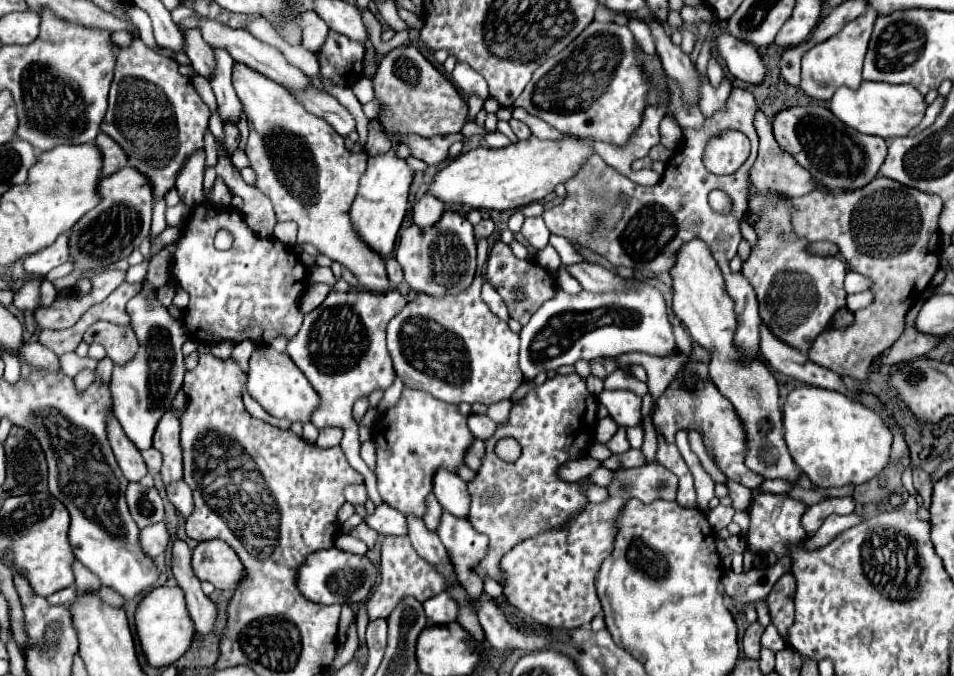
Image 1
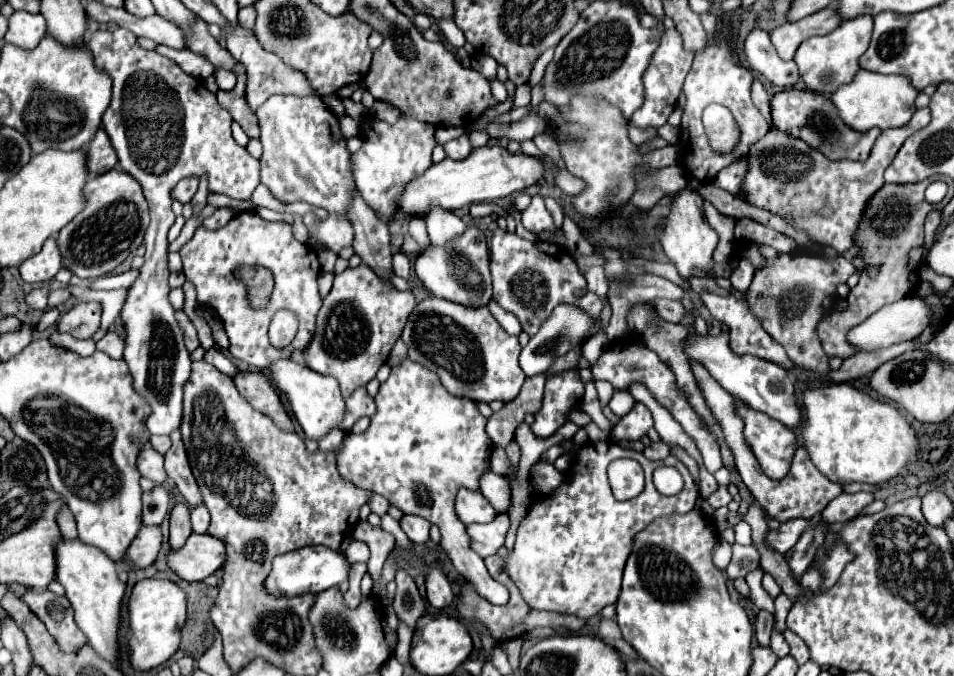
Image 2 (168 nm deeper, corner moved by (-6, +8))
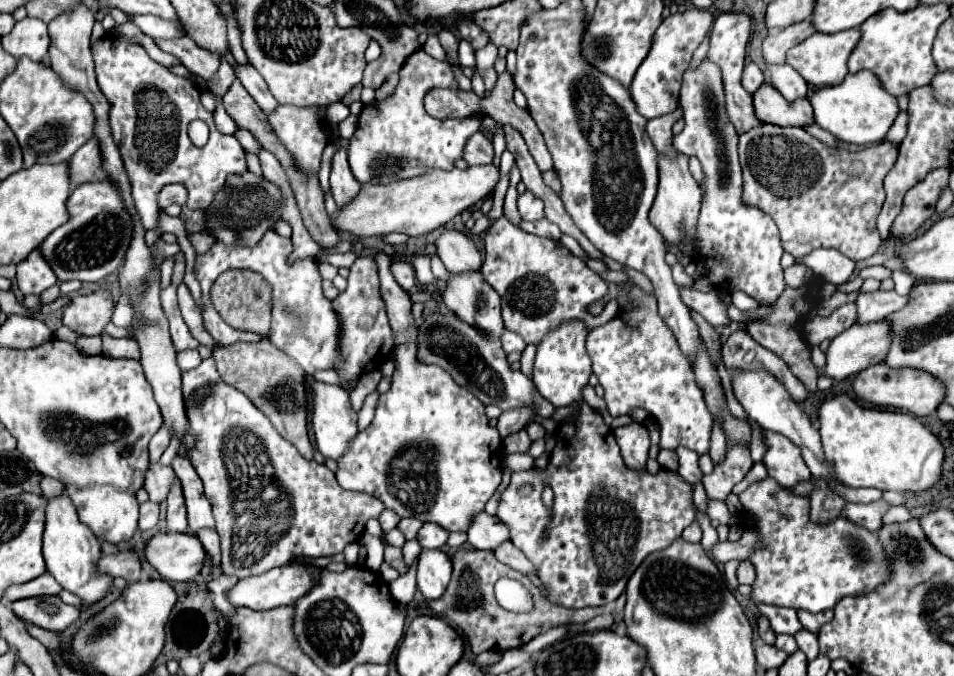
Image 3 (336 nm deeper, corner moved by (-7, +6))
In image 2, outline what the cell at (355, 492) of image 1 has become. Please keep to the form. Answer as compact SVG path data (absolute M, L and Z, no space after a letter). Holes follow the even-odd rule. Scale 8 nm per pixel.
M372 493L370 499L368 499L368 505L370 505L370 509L372 509L376 515L384 515L384 513L388 511L388 505L390 505L390 503L388 503L382 495Z

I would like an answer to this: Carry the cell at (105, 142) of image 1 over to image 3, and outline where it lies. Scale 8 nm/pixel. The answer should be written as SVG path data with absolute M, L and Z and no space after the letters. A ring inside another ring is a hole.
M89 139L85 147L77 151L67 161L69 167L69 179L71 179L71 189L79 187L81 183L89 181L105 181L105 171L101 171L101 157L97 151L97 139Z

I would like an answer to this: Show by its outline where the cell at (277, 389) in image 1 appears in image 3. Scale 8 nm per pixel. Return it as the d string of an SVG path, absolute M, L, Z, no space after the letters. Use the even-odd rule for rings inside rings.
M315 381L311 385L313 391L313 431L317 437L317 449L329 457L329 459L339 459L345 455L345 451L349 451L349 443L355 439L355 435L359 433L357 427L357 413L353 411L351 403L349 403L349 393L337 385L327 385L327 383L319 383Z

